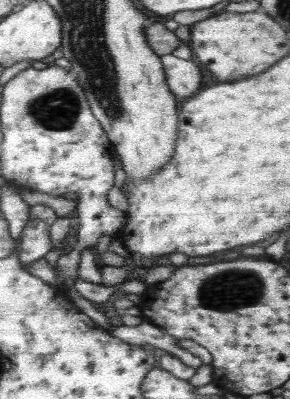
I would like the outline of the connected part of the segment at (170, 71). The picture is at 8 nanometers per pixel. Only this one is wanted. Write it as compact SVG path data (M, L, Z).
M173 53L160 56L160 59L166 83L176 98L192 97L192 93L196 93L196 81L200 81L200 87L202 87L200 71L192 61L184 61Z

